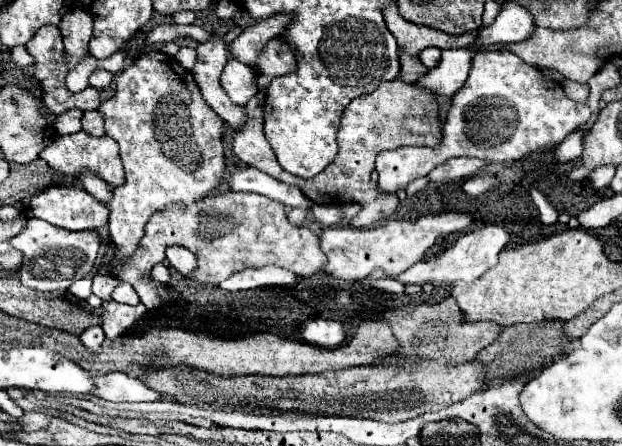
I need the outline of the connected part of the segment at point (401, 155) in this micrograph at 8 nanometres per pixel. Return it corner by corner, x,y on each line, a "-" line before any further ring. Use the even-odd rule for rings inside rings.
483,51
473,57
465,85
451,99
445,135
437,147
399,147
377,157
379,189
395,193
409,181
427,175
451,157
477,157
485,163
521,159
533,151
549,151
575,127
587,123
592,111
587,104
569,101
559,83
546,79
537,69
511,51

